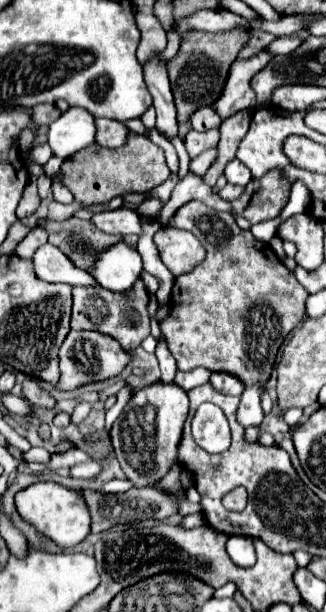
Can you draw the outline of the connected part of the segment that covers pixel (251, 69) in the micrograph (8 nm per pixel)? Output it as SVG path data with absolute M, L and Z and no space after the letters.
M262 50L252 58L246 60L236 60L230 68L228 84L224 86L224 92L220 100L212 104L212 108L226 120L234 112L246 110L246 108L256 108L256 92L252 92L250 80L254 74L258 74L262 68L268 66L272 60L272 54Z

